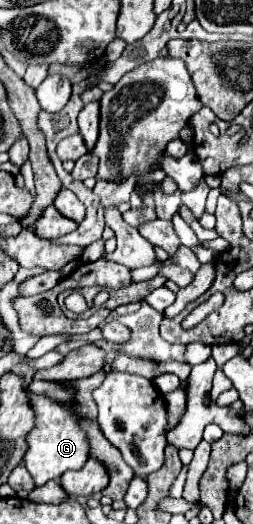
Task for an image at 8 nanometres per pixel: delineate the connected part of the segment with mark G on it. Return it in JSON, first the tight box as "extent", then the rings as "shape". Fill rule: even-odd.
{"extent":[24,392,88,486],"shape":[[[28,392],[28,400],[32,406],[32,412],[36,414],[36,422],[34,422],[34,430],[28,432],[28,438],[26,438],[28,450],[24,454],[24,464],[30,476],[34,478],[34,484],[42,486],[48,480],[60,478],[66,470],[80,470],[88,460],[88,438],[80,430],[76,418],[68,414],[66,408],[46,400],[44,396],[36,396]]]}

